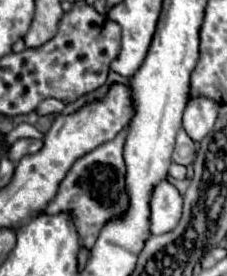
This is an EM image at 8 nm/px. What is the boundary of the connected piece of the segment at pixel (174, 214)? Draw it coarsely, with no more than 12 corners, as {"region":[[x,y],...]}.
{"region":[[160,181],[150,197],[150,233],[172,231],[182,195]]}

